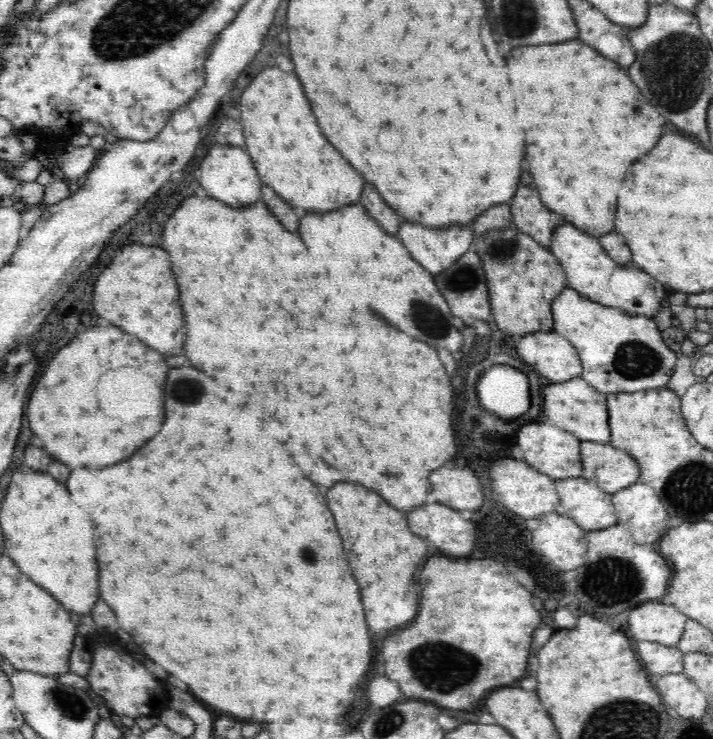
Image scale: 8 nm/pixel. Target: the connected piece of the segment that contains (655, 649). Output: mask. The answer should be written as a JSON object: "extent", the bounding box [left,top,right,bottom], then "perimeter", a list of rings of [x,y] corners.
{"extent":[632,640,683,675],"perimeter":[[[639,640],[633,641],[632,647],[650,675],[683,672],[683,652],[677,646]]]}

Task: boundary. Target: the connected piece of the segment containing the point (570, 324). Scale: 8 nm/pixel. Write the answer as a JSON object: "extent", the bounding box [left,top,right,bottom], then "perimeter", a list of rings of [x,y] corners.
{"extent":[551,286,676,392],"perimeter":[[[570,286],[562,288],[551,300],[553,330],[576,349],[582,363],[581,377],[598,392],[634,392],[667,386],[676,371],[676,354],[662,339],[650,316],[630,315],[620,307],[588,299]]]}

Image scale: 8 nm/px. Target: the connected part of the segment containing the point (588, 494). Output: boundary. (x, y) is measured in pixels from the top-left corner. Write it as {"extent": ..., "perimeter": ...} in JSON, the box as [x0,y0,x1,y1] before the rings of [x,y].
{"extent":[554,476,619,531],"perimeter":[[[584,476],[554,480],[560,508],[585,531],[603,529],[619,522],[611,494]]]}

